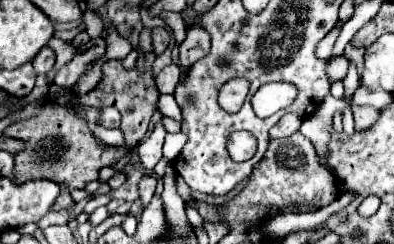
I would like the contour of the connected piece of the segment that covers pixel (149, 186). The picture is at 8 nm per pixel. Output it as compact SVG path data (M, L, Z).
M144 176L144 178L140 180L138 188L140 188L140 200L144 202L144 206L152 200L152 196L154 196L154 192L156 192L156 184L158 184L158 178L156 178L156 176Z

